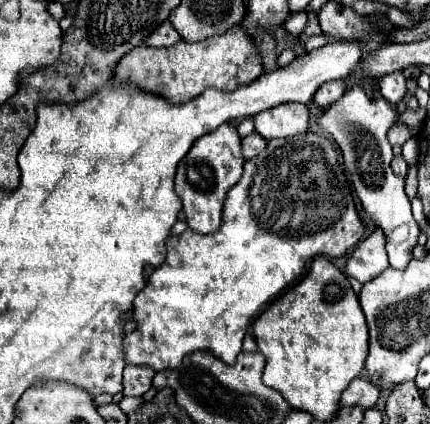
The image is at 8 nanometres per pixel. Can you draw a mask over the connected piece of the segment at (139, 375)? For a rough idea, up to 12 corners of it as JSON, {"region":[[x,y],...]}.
{"region":[[126,365],[124,395],[144,395],[156,371],[148,365]]}

